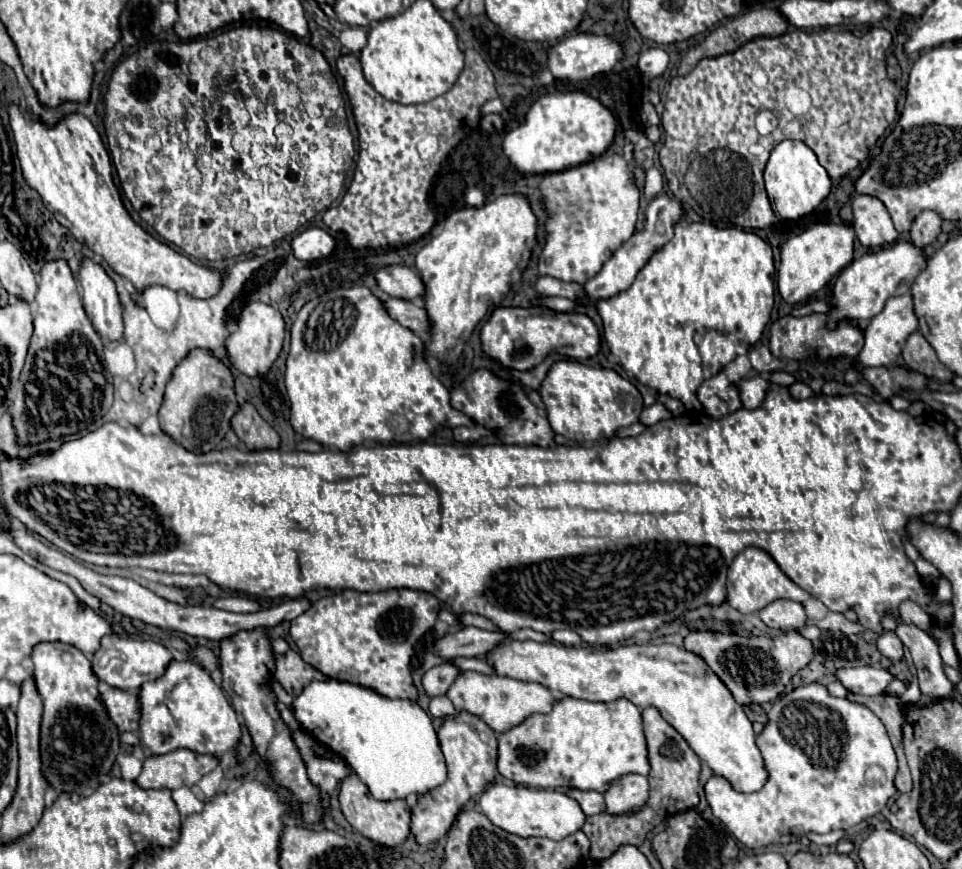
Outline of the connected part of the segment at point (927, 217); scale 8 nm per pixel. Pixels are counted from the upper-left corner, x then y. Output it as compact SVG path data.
M924 211L916 217L916 221L912 223L912 229L910 229L910 241L920 247L920 249L926 249L928 245L932 245L936 241L936 237L940 235L940 225L942 225L942 219L932 213L932 211Z

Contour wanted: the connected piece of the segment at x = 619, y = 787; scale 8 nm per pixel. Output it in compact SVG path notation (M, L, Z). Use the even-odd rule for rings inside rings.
M624 775L612 783L604 793L606 811L610 815L632 815L638 813L648 801L648 779L644 775Z

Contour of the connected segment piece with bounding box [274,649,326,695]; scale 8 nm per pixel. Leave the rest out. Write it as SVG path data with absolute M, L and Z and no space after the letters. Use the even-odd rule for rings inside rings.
M288 651L284 655L274 657L274 679L292 695L300 693L300 689L312 679L324 679L326 675L304 663L296 651Z

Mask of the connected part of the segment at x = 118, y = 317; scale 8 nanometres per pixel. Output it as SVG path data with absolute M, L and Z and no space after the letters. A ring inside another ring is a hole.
M84 257L78 271L78 281L82 289L82 305L98 335L110 341L120 339L124 331L122 305L116 285L104 267L98 261Z

